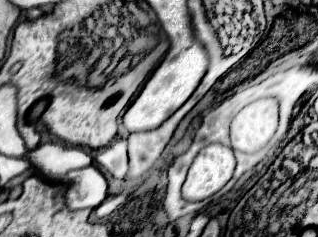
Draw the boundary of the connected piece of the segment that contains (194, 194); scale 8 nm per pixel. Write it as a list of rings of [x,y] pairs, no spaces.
[[[212,143],[204,147],[190,165],[188,177],[182,187],[186,201],[202,201],[218,193],[232,177],[236,159],[230,147]]]

